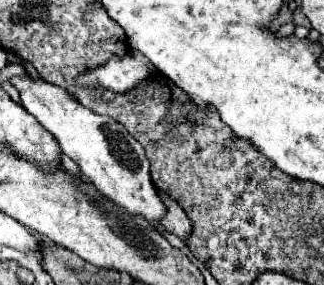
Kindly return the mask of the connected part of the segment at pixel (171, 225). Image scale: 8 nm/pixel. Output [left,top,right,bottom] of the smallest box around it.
[160,193,192,241]

